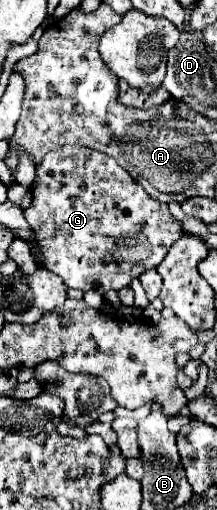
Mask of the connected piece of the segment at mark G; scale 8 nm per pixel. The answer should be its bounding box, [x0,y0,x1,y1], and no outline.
[25,144,183,292]

